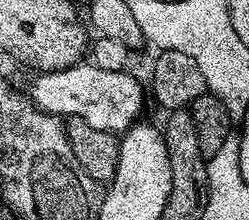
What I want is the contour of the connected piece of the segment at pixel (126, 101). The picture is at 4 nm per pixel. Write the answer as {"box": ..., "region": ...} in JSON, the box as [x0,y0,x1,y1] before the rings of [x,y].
{"box":[31,61,146,133],"region":[[[81,61],[61,71],[45,71],[35,76],[32,83],[31,102],[40,110],[67,117],[82,117],[86,125],[113,133],[123,133],[141,118],[144,111],[146,87],[127,70],[98,69],[91,61]]]}

